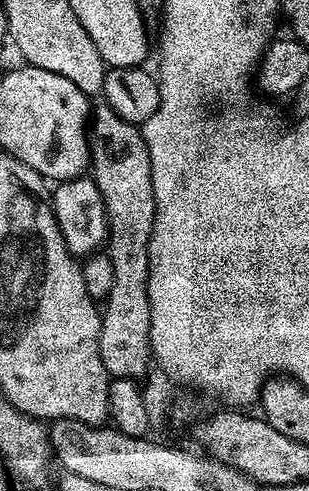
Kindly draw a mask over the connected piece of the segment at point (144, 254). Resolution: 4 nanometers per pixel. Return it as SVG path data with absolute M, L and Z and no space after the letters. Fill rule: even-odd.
M101 103L101 106L94 108L91 113L91 132L89 135L89 169L93 182L99 187L99 195L105 204L105 218L109 220L109 236L107 238L107 254L111 261L111 267L114 268L114 283L111 284L110 293L104 298L103 308L101 309L101 334L99 335L99 355L103 359L103 367L107 370L110 378L132 377L141 379L141 376L149 369L151 365L151 303L149 302L149 240L155 221L155 187L151 179L151 155L147 151L145 134L138 126L133 125L127 119L123 119L107 103Z

